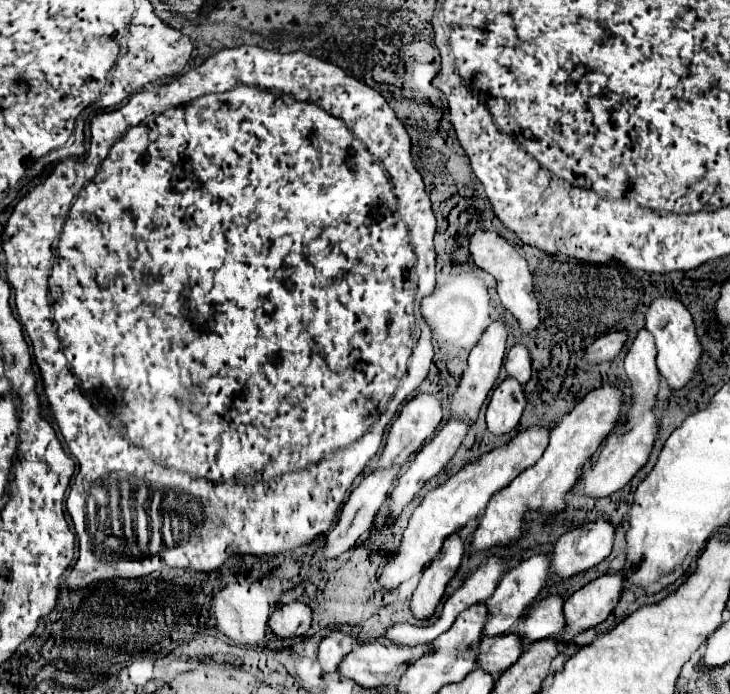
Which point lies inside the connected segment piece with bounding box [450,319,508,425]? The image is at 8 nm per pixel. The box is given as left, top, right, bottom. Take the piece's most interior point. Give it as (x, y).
(485, 360)

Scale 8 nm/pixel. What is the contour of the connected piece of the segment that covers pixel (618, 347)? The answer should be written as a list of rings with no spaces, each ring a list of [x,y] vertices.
[[[614,331],[598,337],[586,351],[586,361],[588,363],[602,363],[602,361],[612,361],[626,345],[628,331]]]

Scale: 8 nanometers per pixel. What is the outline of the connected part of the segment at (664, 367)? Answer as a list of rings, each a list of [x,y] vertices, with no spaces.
[[[658,297],[646,313],[646,329],[656,339],[656,347],[658,347],[656,361],[658,361],[658,369],[660,369],[662,377],[666,379],[668,387],[672,391],[678,391],[684,385],[688,385],[698,375],[700,357],[702,357],[702,345],[698,343],[698,337],[694,331],[694,321],[692,321],[692,315],[688,313],[688,309],[676,299]]]

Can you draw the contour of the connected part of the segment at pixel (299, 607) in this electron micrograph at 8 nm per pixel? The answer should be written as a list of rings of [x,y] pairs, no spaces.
[[[292,601],[288,605],[278,607],[272,613],[268,625],[278,639],[290,639],[290,637],[306,637],[310,621],[312,621],[310,607],[302,601]]]

